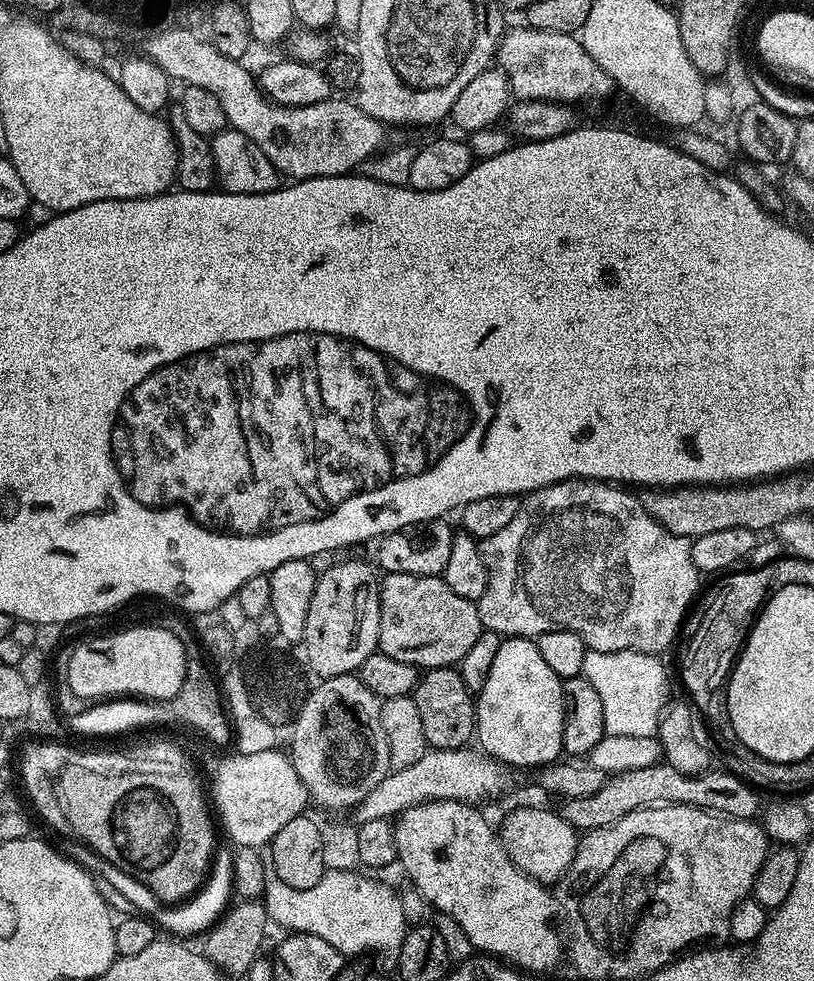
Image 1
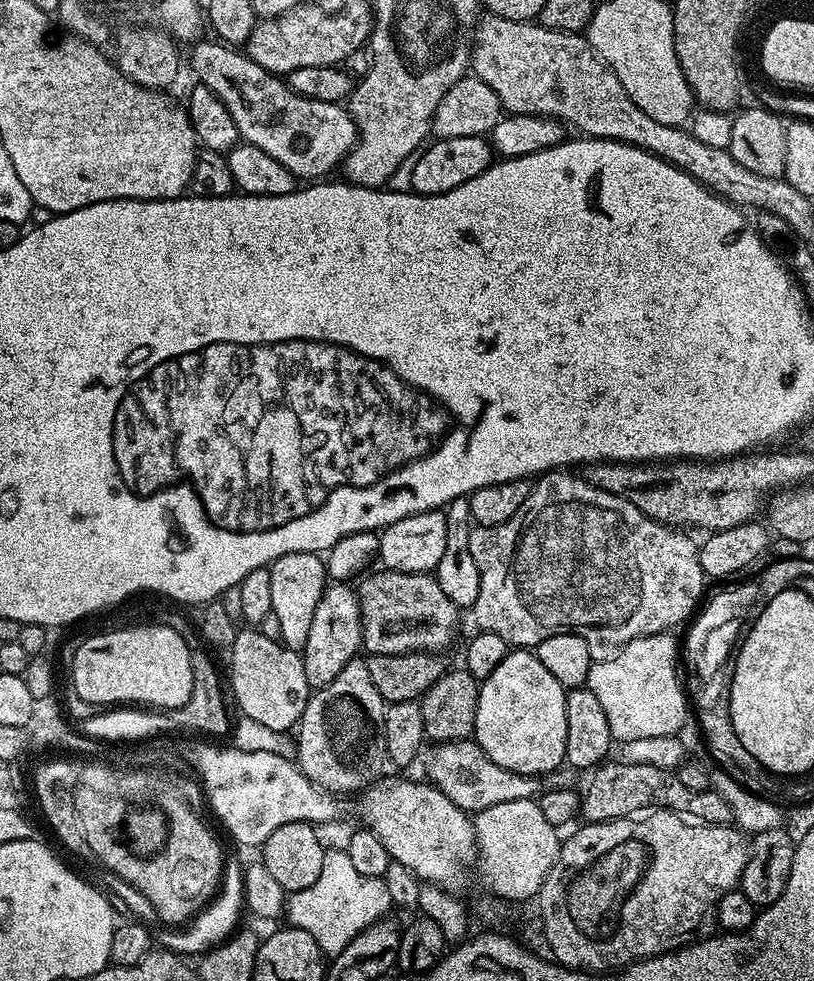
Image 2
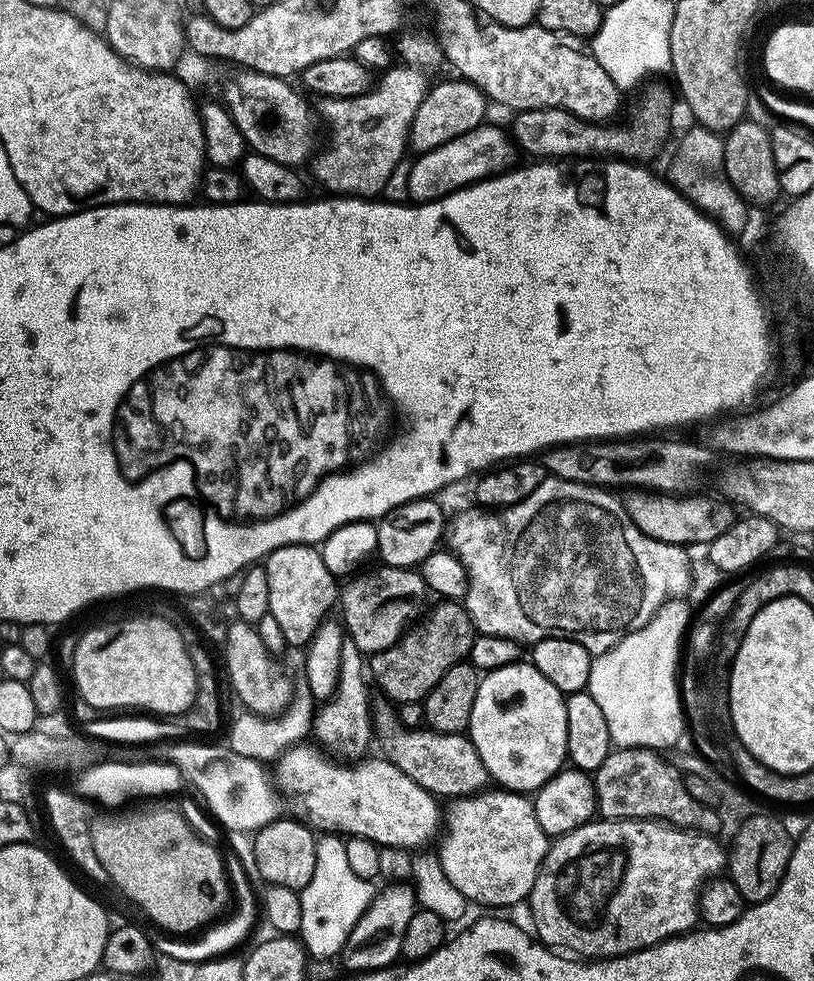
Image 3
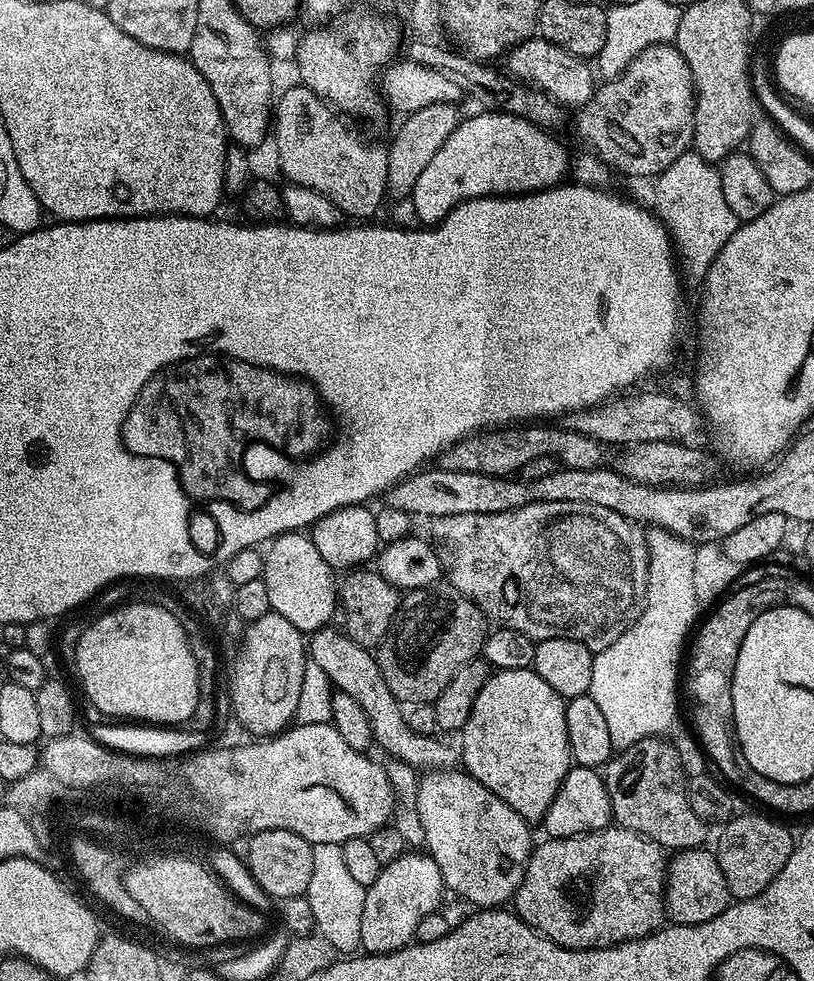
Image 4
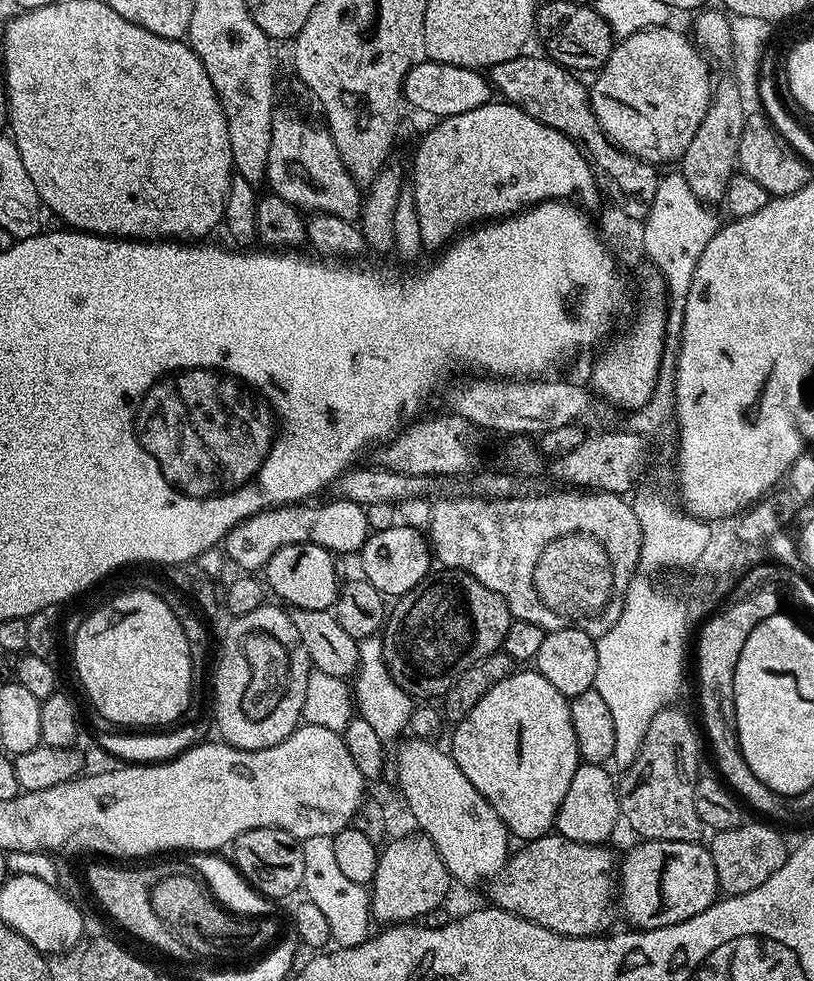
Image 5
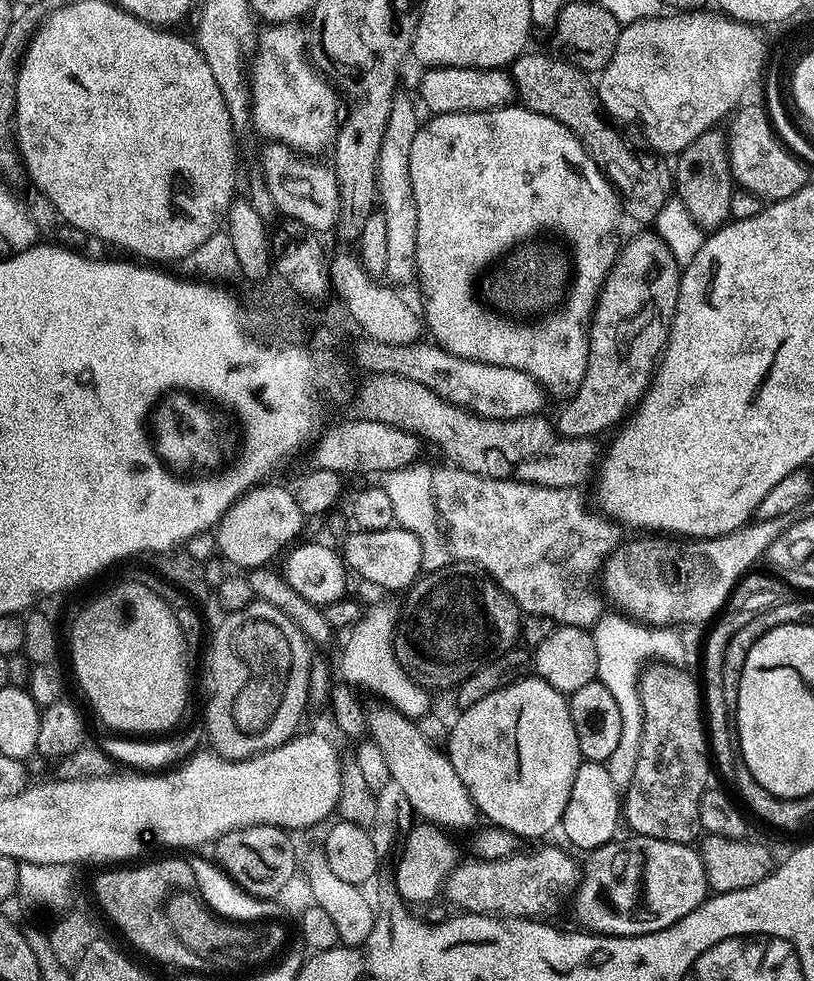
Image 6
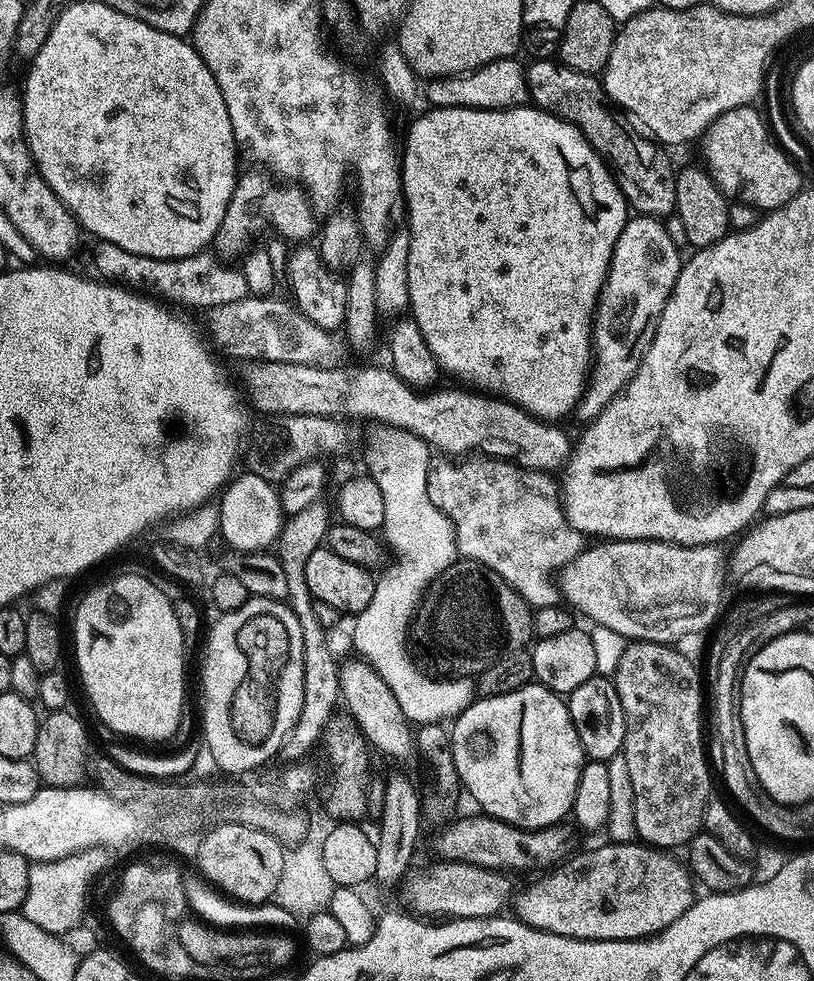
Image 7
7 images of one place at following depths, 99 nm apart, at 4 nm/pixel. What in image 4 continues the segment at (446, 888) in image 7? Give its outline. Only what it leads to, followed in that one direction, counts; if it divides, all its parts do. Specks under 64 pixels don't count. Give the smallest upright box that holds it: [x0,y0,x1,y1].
[514,826,666,948]

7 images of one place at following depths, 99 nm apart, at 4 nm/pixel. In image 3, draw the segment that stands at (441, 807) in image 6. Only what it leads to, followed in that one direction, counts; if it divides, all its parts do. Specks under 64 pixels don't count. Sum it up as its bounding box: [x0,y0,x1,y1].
[438,790,550,908]

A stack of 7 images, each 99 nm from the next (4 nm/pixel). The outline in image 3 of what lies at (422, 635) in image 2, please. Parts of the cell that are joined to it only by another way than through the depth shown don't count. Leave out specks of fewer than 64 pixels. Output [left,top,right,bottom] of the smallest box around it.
[338,567,426,654]

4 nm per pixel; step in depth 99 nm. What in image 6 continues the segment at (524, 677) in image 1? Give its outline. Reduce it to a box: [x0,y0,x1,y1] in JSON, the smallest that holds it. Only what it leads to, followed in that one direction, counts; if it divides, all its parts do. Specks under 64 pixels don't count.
[446,678,582,838]

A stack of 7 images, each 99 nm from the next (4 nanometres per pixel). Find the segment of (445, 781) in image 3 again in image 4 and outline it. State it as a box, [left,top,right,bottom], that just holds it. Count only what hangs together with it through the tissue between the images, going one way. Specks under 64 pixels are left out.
[306,626,458,770]

